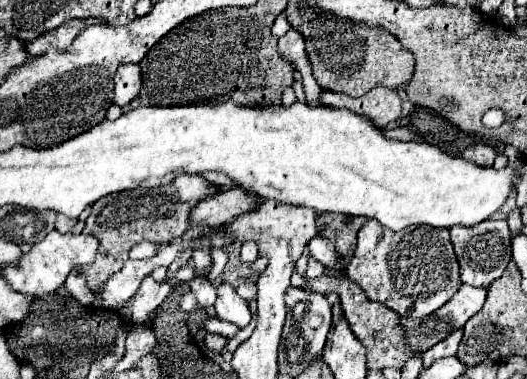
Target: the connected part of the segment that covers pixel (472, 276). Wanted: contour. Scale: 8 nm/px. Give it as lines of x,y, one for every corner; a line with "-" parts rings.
485,220
475,226
453,226
449,228
451,242
455,246
455,254
461,266
461,280
473,286
489,286
493,280
497,280
509,260
511,260
511,232
507,226
507,220

